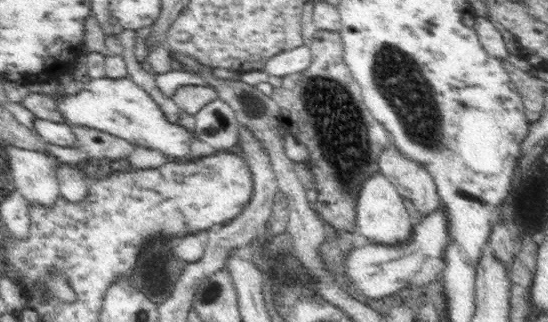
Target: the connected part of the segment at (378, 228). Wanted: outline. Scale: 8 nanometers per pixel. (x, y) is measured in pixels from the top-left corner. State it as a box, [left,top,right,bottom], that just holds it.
[355,172,416,245]

